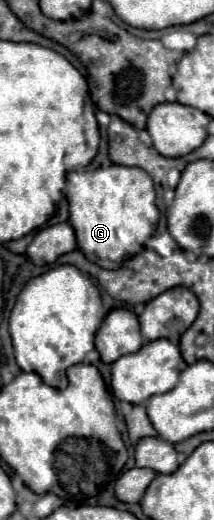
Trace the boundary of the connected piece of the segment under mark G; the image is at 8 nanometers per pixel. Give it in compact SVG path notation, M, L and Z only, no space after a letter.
M111 164L109 168L97 170L71 170L67 174L67 200L69 200L69 224L75 230L79 250L97 266L115 270L123 260L139 254L145 240L155 232L159 222L159 208L155 204L155 188L151 176L141 168Z

